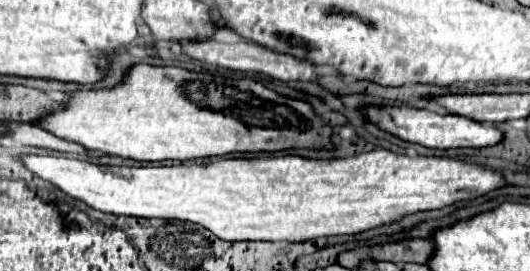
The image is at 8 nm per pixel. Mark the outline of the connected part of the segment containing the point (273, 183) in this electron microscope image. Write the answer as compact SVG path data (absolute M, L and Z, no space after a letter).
M374 149L368 153L360 153L354 157L338 157L338 159L308 159L308 157L300 157L300 155L282 155L282 157L254 157L254 159L246 159L246 157L226 157L226 159L212 159L210 163L206 161L184 161L184 163L176 163L176 165L150 165L150 167L128 167L128 165L94 165L90 161L82 161L82 159L68 159L68 157L52 157L52 155L20 155L24 167L28 171L32 171L34 175L38 175L40 179L52 183L54 187L58 187L60 191L64 191L66 195L84 201L88 207L104 211L104 213L112 213L112 215L134 215L134 217L160 217L160 219L178 219L178 221L192 221L198 223L206 229L210 229L218 239L224 241L244 241L244 239L252 239L252 241L312 241L318 237L330 237L330 235L352 235L352 233L360 233L390 221L400 219L402 215L408 213L416 213L416 211L428 211L428 209L440 209L446 205L452 205L454 201L464 201L464 199L472 199L476 195L484 195L496 187L504 185L504 179L500 173L472 165L472 163L462 163L462 161L452 161L452 159L440 159L440 157L408 157L408 155L398 155L386 149Z

